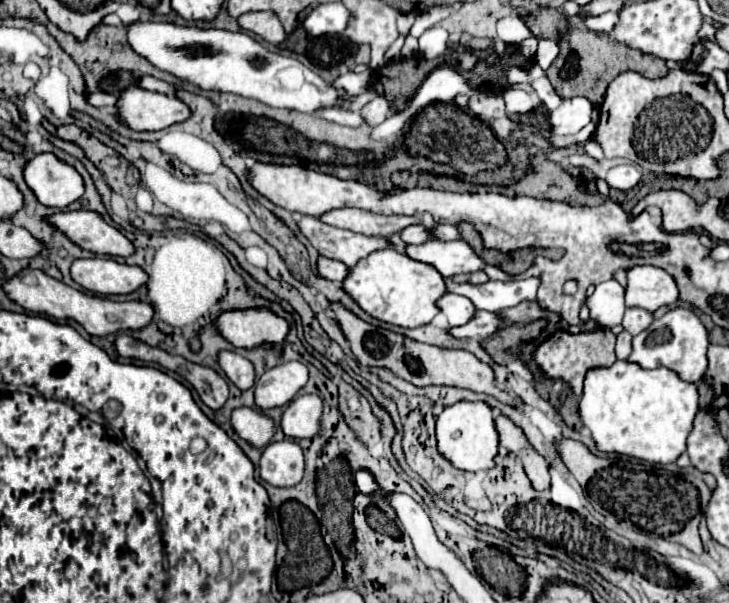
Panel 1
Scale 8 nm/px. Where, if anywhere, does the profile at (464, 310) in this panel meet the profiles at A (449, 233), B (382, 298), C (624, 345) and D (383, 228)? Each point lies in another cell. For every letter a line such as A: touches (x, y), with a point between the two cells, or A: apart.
A: apart
B: touches (438, 304)
C: apart
D: apart

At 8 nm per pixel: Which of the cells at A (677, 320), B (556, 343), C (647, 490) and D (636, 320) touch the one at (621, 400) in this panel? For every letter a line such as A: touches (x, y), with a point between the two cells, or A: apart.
A: touches (659, 367)
B: touches (593, 369)
C: touches (640, 459)
D: apart

